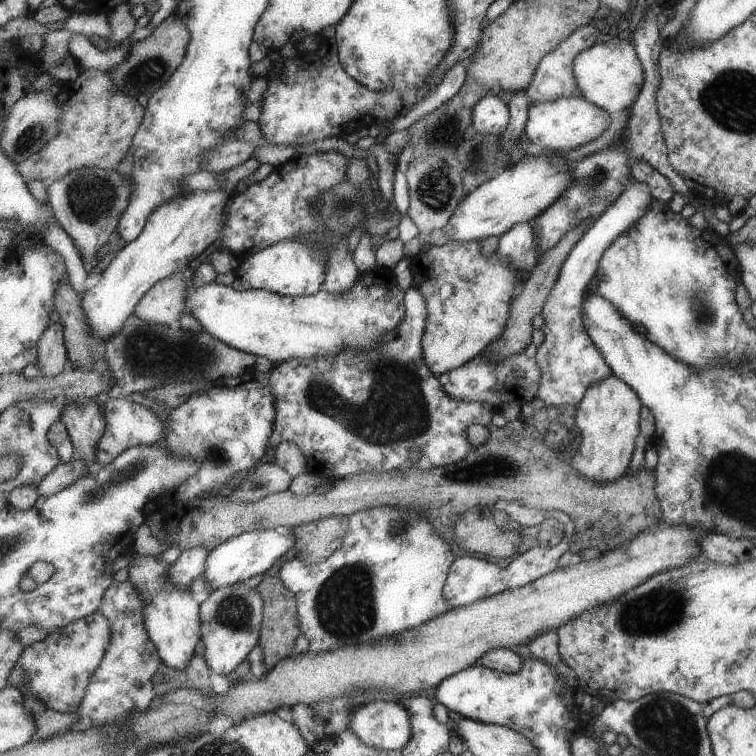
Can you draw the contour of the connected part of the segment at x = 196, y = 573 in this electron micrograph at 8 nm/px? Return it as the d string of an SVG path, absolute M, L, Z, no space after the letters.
M206 548L184 550L168 568L168 581L189 589L195 579L204 576L210 552Z

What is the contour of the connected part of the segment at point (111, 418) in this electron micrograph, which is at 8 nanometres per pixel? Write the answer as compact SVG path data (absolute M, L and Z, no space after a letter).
M110 396L105 403L106 431L96 444L96 455L104 465L113 462L120 454L137 445L148 445L165 438L167 428L153 410L126 397Z

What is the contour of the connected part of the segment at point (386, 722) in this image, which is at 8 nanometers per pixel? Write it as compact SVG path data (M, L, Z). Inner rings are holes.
M393 700L365 701L352 712L348 728L366 745L381 750L402 750L413 734L409 711Z

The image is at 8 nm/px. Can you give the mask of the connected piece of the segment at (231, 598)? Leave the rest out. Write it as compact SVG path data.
M237 583L211 592L201 602L202 637L209 666L220 676L233 672L251 650L260 644L261 625L264 622L264 596L257 587Z

